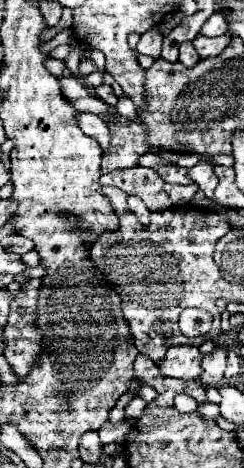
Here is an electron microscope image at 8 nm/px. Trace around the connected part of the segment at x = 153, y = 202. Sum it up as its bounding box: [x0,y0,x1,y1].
[103,166,173,212]

